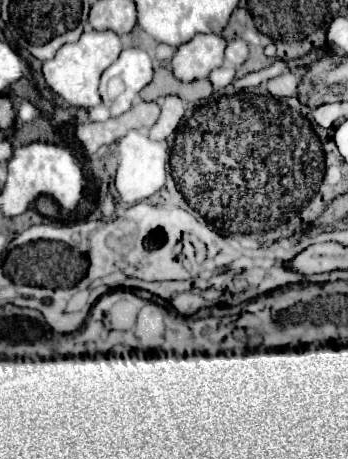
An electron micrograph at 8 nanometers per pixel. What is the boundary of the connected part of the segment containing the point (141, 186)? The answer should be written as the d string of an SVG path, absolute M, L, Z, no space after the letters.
M131 130L117 142L117 156L119 156L119 166L113 184L119 192L119 198L125 204L137 204L163 188L169 164L169 150L165 148L165 144L151 140L141 130Z

